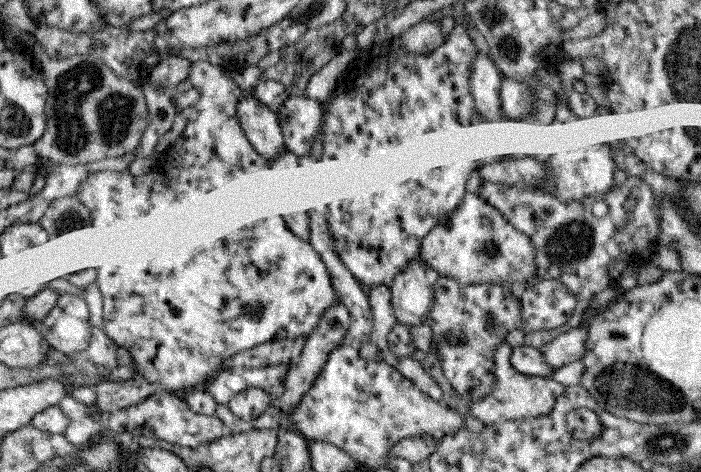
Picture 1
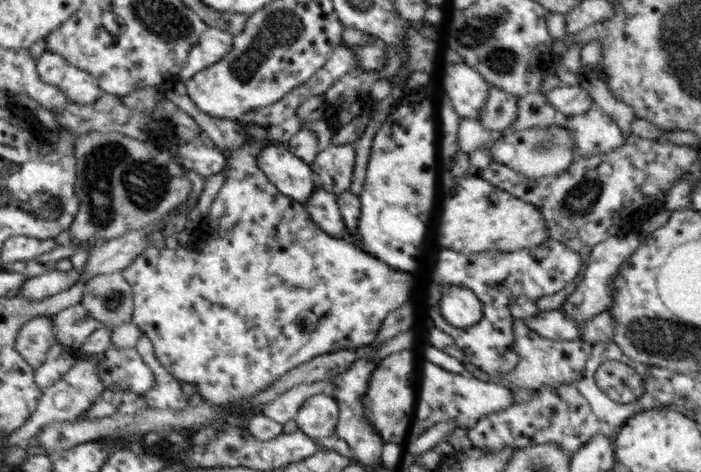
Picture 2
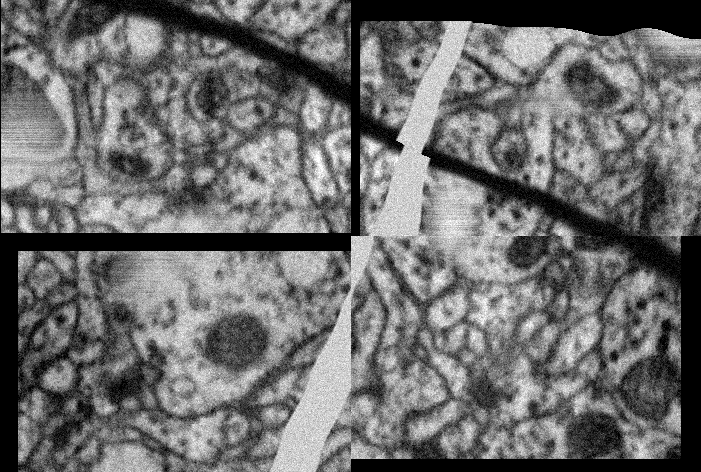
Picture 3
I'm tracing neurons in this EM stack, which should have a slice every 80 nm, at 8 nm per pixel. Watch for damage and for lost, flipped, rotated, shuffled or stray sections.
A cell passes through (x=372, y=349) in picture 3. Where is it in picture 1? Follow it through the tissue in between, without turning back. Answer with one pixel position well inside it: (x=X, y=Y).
(x=337, y=323)

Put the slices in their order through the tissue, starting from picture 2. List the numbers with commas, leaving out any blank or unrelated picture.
2, 1, 3

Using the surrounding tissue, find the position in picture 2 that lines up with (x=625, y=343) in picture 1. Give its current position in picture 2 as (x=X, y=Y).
(x=641, y=291)

